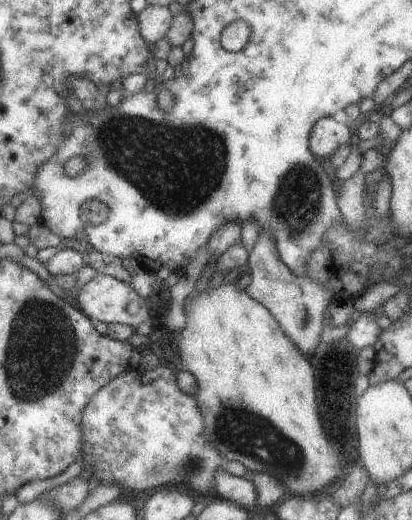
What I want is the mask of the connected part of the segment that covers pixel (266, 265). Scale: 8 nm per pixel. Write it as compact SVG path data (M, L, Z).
M260 227L246 263L251 280L244 288L244 293L271 313L281 330L304 355L311 352L319 342L321 330L324 330L321 320L323 320L325 307L332 300L332 294L311 277L294 275L280 261L271 237L264 227Z

